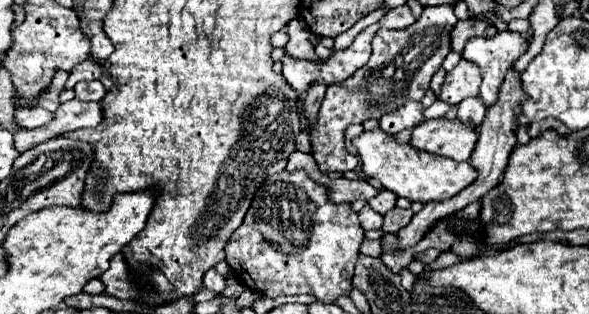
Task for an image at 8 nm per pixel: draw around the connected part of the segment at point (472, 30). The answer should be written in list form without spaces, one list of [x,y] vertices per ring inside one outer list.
[[[468,18],[468,20],[458,20],[456,26],[452,28],[452,34],[450,34],[450,46],[454,52],[462,54],[466,42],[470,38],[476,38],[476,36],[486,36],[488,30],[492,26],[484,20],[476,20],[476,18]]]

